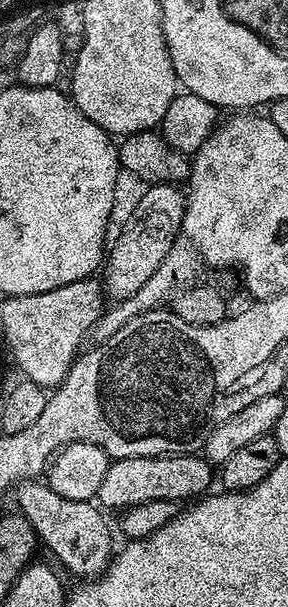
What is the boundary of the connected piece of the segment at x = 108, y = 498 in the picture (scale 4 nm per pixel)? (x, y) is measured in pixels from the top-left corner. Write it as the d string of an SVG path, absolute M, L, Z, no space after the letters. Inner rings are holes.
M202 455L115 459L107 466L97 501L107 511L110 511L109 509L126 511L134 505L149 503L153 499L169 499L183 503L188 499L195 499L206 494L212 488L210 487L211 477L213 481L213 466ZM186 497L191 498L186 499Z

